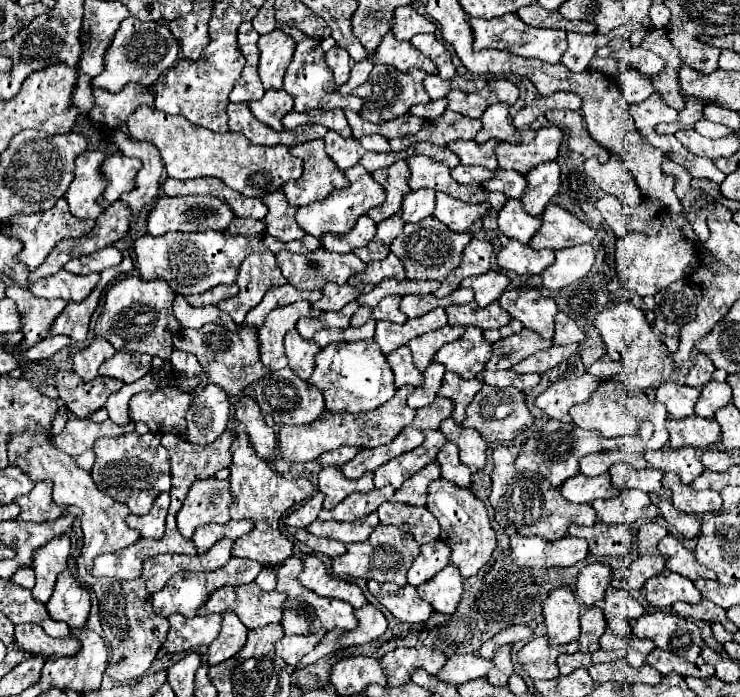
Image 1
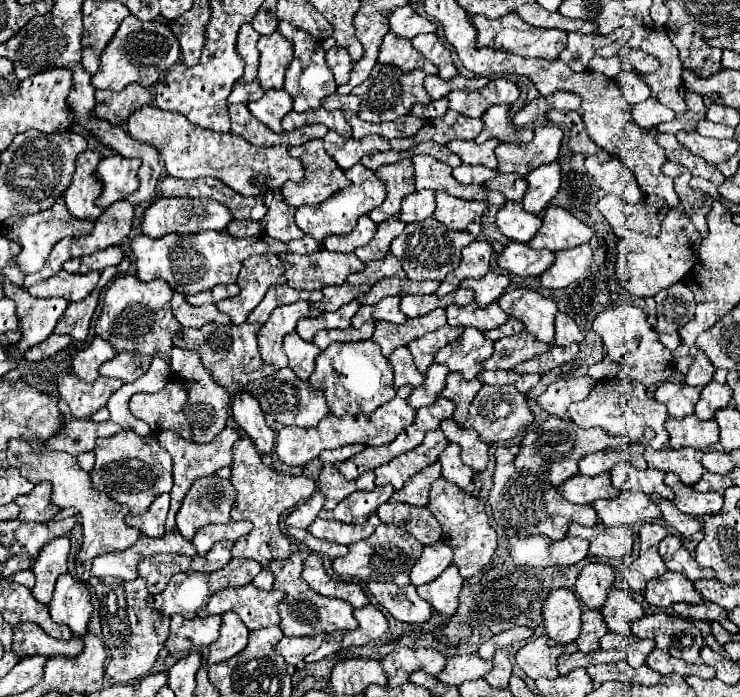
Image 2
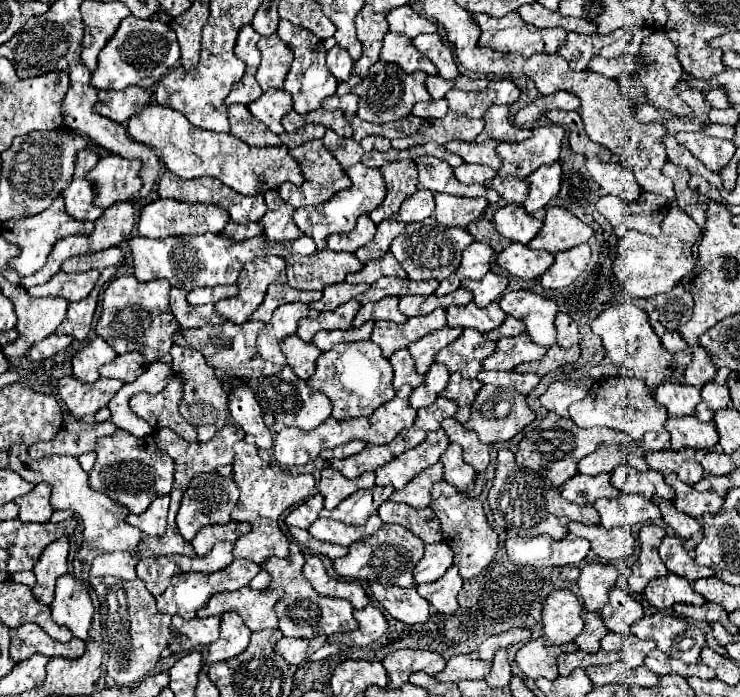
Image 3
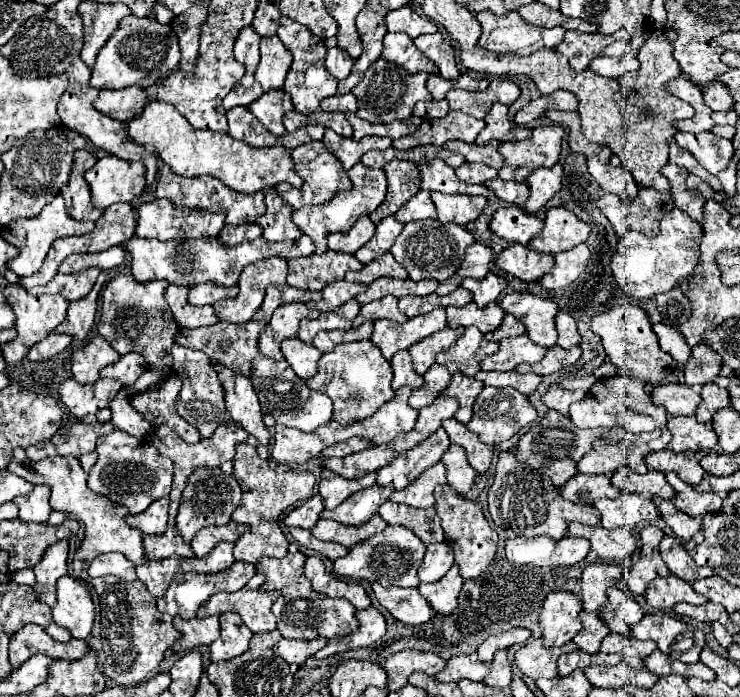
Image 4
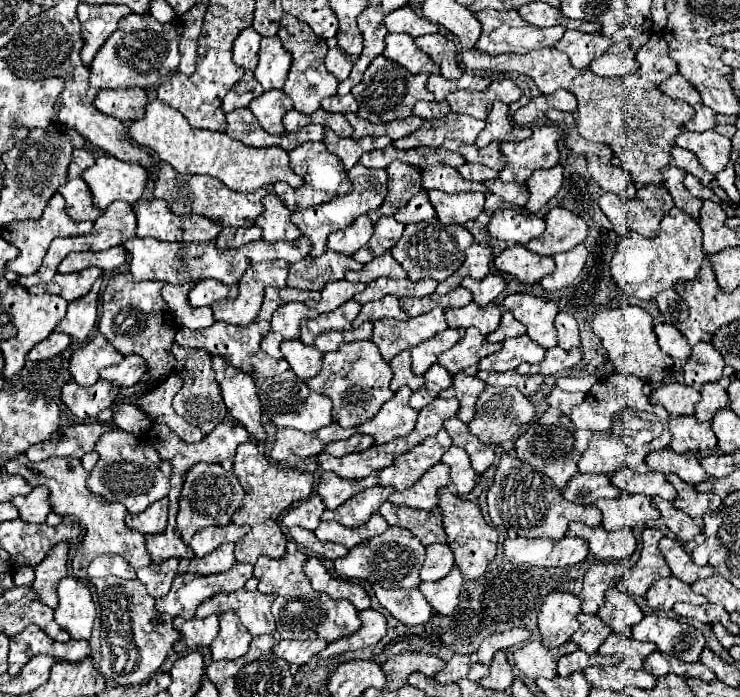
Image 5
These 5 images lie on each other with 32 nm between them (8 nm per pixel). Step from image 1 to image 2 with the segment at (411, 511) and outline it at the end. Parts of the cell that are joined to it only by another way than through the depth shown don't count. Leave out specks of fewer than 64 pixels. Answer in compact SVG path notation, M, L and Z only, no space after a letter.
M384 502L378 508L378 516L382 524L396 524L410 532L420 544L434 544L440 540L440 524L432 516L428 508L416 508L408 504L394 504L394 502Z

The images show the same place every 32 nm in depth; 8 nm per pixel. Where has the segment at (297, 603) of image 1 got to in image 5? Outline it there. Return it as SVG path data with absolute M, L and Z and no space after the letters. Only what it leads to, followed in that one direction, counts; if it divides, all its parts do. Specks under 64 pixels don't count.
M288 552L286 556L274 560L268 556L260 556L254 564L254 576L260 578L260 592L278 592L280 598L286 598L286 606L276 608L272 614L276 618L276 626L280 638L286 640L316 640L324 638L326 642L334 642L338 638L350 636L360 628L358 610L348 600L332 600L322 592L312 590L310 580L304 574L304 562L308 556L304 552Z

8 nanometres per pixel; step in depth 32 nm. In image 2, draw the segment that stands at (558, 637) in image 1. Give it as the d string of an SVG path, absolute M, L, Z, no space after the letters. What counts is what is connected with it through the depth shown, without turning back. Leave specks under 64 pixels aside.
M570 588L552 590L542 606L542 618L550 646L574 642L580 636L580 602Z

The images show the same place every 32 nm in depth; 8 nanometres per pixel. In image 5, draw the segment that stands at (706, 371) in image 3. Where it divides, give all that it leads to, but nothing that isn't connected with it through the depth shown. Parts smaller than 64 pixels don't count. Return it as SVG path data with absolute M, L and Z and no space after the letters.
M698 342L684 364L684 382L696 388L706 382L716 382L722 376L722 368L724 360L720 352L708 342Z

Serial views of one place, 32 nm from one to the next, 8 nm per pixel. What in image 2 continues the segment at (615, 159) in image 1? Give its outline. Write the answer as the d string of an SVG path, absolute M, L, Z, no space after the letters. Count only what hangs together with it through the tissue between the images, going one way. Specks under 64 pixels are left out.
M596 156L586 158L586 170L596 180L596 184L608 192L622 198L626 204L638 204L642 198L642 190L636 184L634 174L624 168L624 164L618 158L610 158L606 164L600 164Z

